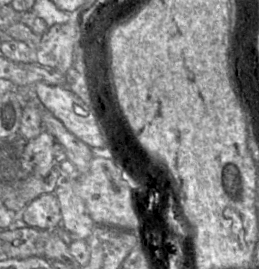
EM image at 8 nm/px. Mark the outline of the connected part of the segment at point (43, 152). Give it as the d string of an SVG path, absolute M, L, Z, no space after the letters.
M45 130L26 143L21 164L28 176L46 175L55 164L59 164L53 156L54 143L55 138Z

